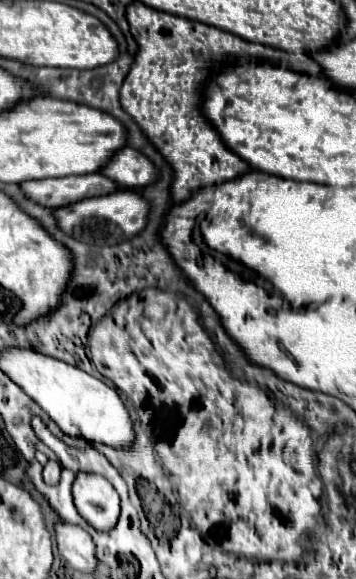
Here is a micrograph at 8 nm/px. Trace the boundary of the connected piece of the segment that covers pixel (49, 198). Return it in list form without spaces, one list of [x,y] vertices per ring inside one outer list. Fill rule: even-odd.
[[[81,175],[81,177],[65,177],[65,179],[39,179],[19,185],[21,191],[43,207],[63,207],[67,203],[75,203],[87,197],[99,197],[117,191],[117,185],[105,175]]]

